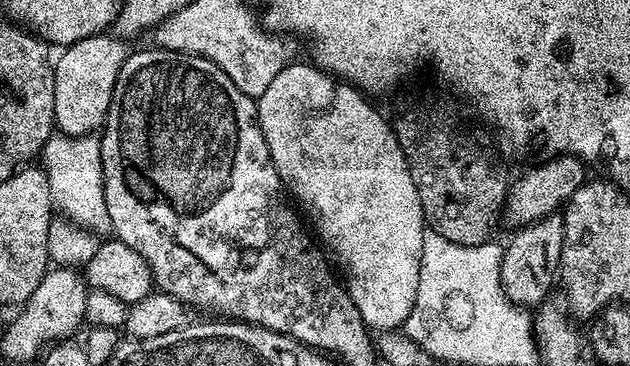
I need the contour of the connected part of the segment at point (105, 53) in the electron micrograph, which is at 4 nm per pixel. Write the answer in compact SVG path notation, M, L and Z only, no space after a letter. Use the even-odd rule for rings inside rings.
M101 34L67 45L54 60L55 127L66 136L91 136L108 118L112 91L130 48L119 35Z

